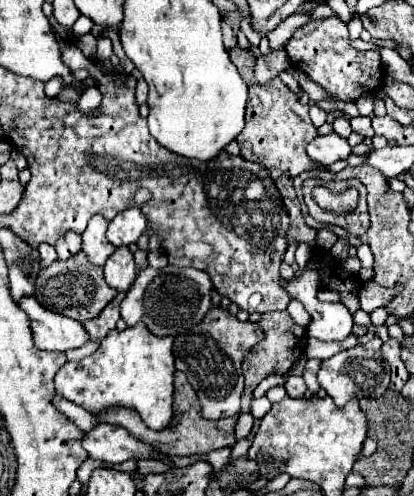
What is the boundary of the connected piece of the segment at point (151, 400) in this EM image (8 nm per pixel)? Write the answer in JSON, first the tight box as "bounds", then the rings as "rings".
{"bounds":[54,324,174,430],"rings":[[[138,324],[126,328],[124,332],[112,330],[100,344],[100,348],[80,360],[68,362],[54,378],[56,392],[90,414],[100,414],[110,408],[132,408],[140,414],[146,426],[152,430],[164,430],[170,426],[172,412],[172,376],[174,376],[174,356],[172,338],[158,338]]]}

